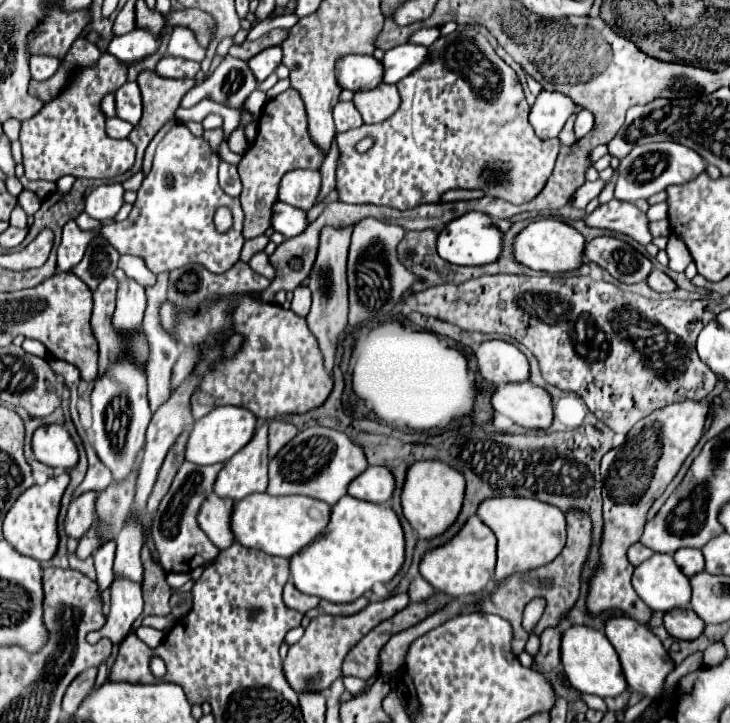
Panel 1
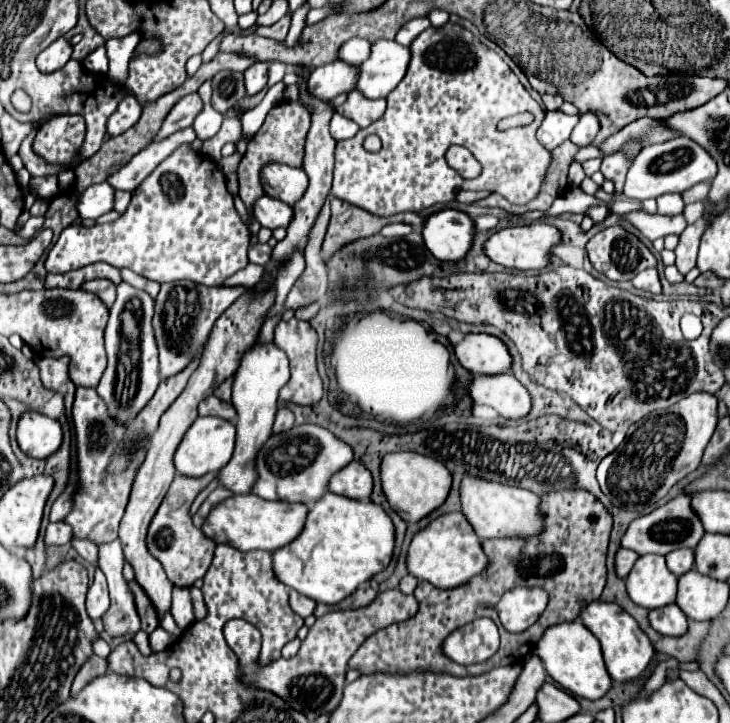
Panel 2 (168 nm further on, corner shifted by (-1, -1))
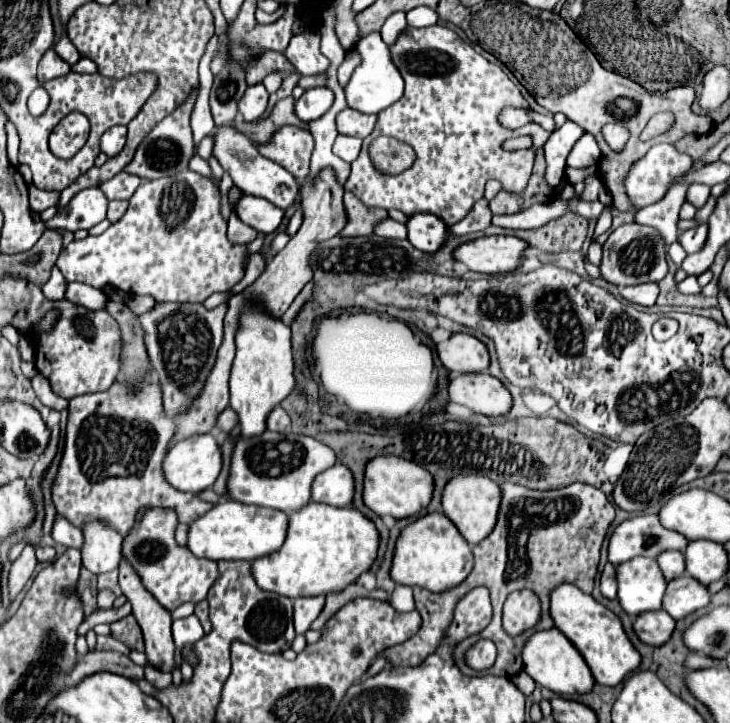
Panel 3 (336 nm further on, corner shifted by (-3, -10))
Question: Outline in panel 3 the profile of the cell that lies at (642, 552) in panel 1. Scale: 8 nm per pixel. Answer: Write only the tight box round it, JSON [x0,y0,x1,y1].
[601,562,617,600]

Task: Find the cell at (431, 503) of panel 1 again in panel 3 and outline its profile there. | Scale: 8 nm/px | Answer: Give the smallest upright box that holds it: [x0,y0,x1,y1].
[363,456,435,520]

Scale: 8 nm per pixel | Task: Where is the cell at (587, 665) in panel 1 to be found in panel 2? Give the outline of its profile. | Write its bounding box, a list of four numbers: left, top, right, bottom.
[533,621,611,699]

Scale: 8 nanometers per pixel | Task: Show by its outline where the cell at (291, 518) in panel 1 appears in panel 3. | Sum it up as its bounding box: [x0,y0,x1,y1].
[187,500,289,560]

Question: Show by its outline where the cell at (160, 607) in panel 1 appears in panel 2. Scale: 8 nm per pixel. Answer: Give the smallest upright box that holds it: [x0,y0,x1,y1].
[129,581,159,633]

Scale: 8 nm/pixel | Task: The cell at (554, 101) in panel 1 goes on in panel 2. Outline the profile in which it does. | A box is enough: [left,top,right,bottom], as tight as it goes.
[537,111,579,151]

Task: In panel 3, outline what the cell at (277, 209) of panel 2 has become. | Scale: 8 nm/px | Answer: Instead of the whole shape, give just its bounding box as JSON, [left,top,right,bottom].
[237,194,285,234]

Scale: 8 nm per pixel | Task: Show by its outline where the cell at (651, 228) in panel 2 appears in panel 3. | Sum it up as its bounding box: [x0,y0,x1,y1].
[679,224,707,254]

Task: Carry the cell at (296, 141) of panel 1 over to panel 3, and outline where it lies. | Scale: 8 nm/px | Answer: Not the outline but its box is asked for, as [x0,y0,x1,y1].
[257,126,313,180]

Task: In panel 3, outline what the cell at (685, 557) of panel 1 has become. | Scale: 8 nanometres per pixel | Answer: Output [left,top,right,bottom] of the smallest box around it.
[657,550,685,580]

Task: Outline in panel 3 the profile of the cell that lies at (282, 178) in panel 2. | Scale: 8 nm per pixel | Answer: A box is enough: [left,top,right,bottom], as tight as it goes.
[213,126,299,210]

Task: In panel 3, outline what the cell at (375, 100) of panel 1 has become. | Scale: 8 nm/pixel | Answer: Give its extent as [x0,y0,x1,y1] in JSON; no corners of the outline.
[337,108,377,138]

